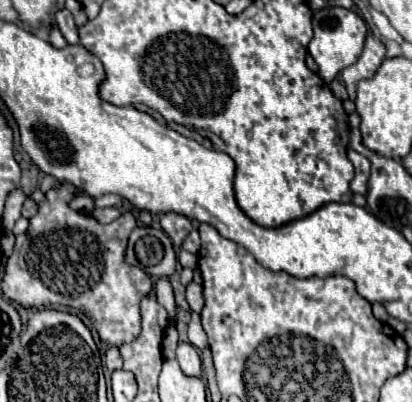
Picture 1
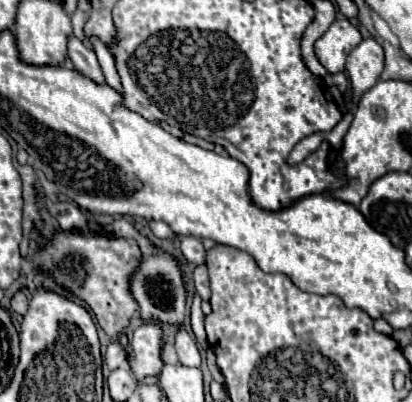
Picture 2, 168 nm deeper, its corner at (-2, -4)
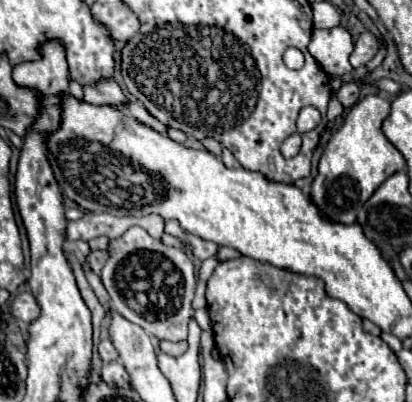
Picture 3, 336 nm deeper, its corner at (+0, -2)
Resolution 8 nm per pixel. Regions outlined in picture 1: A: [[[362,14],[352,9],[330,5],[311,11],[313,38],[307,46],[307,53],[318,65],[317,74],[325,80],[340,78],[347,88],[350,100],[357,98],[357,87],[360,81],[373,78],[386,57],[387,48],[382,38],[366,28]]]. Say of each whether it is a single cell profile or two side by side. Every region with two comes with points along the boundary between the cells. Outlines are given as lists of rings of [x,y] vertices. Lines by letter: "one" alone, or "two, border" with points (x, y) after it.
A: two, border (370, 30), (366, 35), (361, 54), (340, 73), (340, 77)

